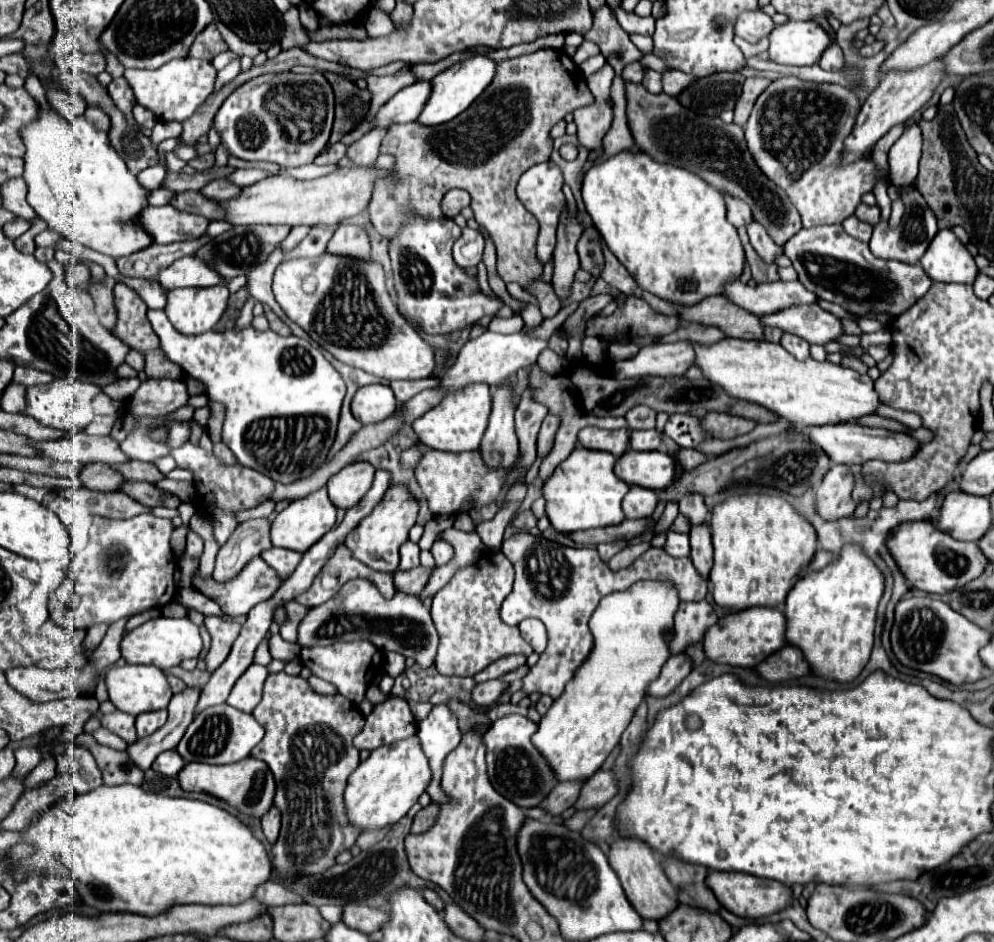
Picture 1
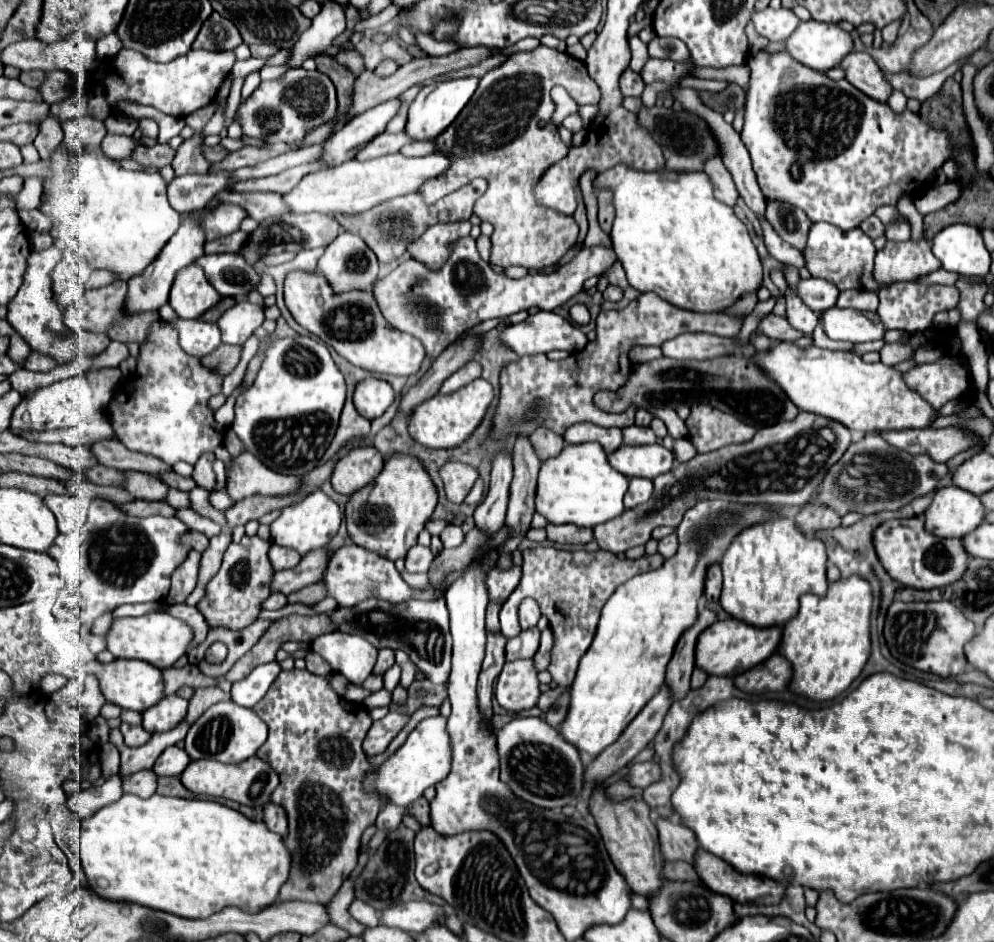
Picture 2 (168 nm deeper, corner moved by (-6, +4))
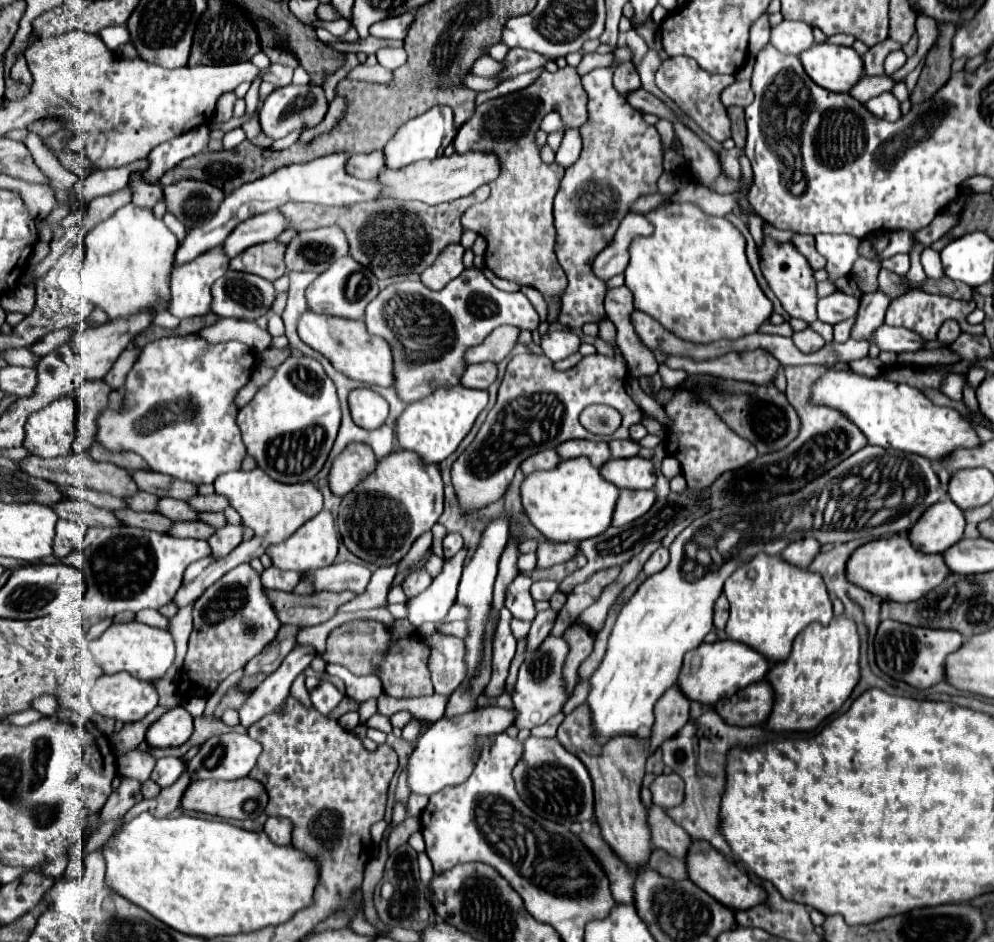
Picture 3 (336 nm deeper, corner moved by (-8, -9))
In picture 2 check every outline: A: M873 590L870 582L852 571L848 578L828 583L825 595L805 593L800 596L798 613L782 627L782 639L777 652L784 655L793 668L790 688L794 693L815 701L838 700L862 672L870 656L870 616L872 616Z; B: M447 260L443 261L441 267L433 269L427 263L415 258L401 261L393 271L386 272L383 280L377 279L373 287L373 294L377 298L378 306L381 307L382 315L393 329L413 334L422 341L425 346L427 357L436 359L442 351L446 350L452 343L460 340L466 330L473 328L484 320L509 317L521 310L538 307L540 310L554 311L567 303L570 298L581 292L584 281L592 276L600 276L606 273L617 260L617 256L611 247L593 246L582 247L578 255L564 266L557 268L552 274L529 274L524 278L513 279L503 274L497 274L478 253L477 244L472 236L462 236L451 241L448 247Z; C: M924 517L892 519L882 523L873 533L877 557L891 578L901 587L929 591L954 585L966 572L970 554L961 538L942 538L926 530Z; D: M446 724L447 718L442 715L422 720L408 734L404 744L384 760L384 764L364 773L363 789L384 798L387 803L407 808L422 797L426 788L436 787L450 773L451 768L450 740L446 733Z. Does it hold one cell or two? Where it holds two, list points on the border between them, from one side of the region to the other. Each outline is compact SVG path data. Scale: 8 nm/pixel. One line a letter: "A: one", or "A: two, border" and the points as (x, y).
A: one
B: one
C: one
D: one

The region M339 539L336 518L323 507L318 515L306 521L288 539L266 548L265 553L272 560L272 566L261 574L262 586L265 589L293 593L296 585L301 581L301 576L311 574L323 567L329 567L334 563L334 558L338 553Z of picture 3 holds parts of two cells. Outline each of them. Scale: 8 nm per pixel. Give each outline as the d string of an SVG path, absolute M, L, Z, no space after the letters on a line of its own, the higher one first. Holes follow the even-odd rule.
M323 507L318 515L306 521L288 539L267 547L265 553L272 560L273 567L282 571L294 571L303 576L304 574L311 574L311 572L323 567L329 567L329 565L334 563L334 558L336 558L338 553L339 539L336 518L333 517L330 511Z
M271 566L261 574L260 580L265 589L293 593L296 585L301 581L301 576L300 573L282 571L281 569Z

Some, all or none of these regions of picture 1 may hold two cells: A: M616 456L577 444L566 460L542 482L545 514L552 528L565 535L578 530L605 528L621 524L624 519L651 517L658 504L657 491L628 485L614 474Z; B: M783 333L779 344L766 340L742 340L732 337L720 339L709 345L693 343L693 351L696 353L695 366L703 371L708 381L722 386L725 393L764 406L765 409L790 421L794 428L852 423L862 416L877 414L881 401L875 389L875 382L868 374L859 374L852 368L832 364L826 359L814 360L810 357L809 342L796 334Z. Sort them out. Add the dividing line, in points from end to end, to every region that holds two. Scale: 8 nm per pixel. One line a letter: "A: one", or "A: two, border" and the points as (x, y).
A: two, border (630, 485), (629, 490), (620, 502), (625, 518)
B: two, border (779, 344), (800, 360), (809, 357)

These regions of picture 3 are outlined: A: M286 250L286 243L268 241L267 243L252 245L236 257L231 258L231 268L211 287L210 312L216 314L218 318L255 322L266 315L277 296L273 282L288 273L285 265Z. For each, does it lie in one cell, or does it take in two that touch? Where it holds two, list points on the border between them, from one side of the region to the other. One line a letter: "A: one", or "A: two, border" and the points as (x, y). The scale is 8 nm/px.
A: two, border (230, 268), (257, 274), (272, 282)

